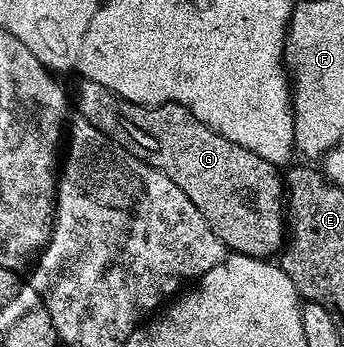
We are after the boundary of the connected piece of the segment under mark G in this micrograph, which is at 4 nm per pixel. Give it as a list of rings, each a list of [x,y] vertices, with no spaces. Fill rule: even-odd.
[[[88,78],[78,84],[79,91],[73,94],[73,105],[81,117],[109,136],[109,140],[125,147],[133,157],[169,176],[169,180],[173,180],[173,184],[193,200],[197,212],[205,216],[205,224],[209,224],[217,240],[221,240],[228,251],[265,259],[282,251],[285,245],[285,178],[280,167],[257,156],[251,148],[241,148],[241,144],[225,140],[225,136],[213,132],[213,128],[197,120],[197,116],[181,104],[167,102],[163,106],[142,106],[117,96],[109,88]]]

